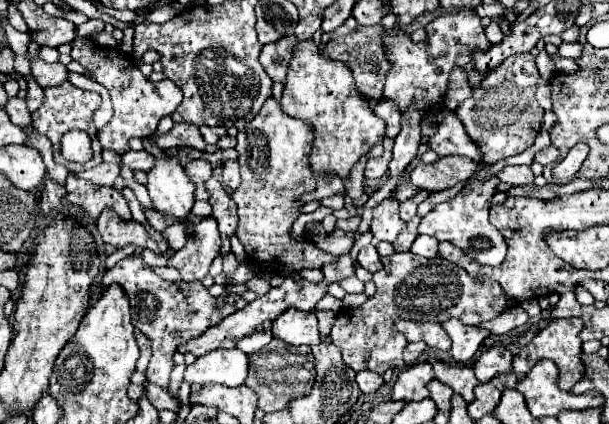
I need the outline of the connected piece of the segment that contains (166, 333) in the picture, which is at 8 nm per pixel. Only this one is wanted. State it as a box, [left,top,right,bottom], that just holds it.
[98,256,238,386]

